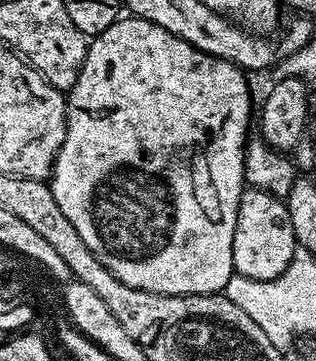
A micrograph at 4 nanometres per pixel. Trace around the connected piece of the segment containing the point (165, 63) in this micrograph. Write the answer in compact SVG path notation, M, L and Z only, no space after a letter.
M121 17L110 25L110 29L89 42L78 81L66 95L65 140L53 161L50 186L54 201L58 201L58 209L62 209L70 225L74 225L78 237L86 241L86 249L90 249L90 253L94 253L94 257L98 257L101 265L110 269L118 281L159 295L214 295L223 292L230 281L234 273L234 225L238 221L240 194L246 190L244 144L250 138L248 122L254 119L252 91L248 88L247 78L249 76L228 59L202 53L182 41L182 37L166 33L162 25L154 25L145 19Z

